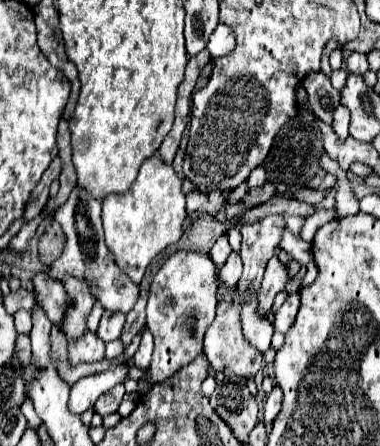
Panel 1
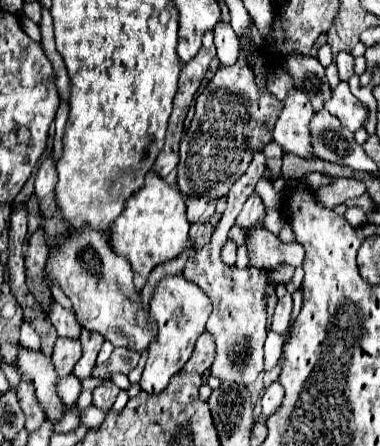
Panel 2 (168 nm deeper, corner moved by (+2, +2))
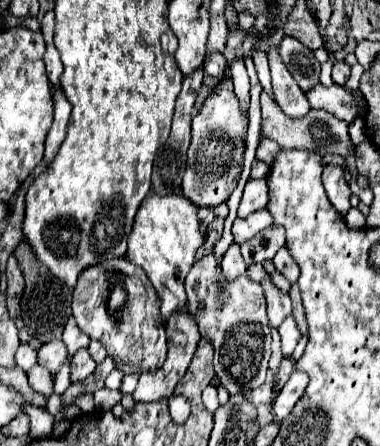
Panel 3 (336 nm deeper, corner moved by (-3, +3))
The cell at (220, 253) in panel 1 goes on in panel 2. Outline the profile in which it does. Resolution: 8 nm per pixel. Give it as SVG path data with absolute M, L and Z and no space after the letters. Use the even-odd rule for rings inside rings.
M225 241L225 245L221 247L221 259L223 259L223 263L235 265L235 251L237 251L237 245L233 241Z

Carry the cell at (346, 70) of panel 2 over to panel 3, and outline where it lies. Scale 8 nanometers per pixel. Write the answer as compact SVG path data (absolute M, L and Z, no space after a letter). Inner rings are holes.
M336 62L332 68L332 80L334 84L344 86L346 84L346 76L350 76L350 66L346 62Z

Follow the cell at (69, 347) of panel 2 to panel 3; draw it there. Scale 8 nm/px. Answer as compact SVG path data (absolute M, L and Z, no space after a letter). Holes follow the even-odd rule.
M60 340L46 342L38 348L38 364L48 368L52 374L58 372L58 368L64 364L64 360L66 360L66 348Z

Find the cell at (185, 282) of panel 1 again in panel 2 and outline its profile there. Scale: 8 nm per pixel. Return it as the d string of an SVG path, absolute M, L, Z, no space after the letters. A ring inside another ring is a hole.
M183 273L167 275L155 285L149 301L149 317L151 325L157 327L157 335L149 345L149 359L139 383L143 391L147 393L163 391L169 379L183 369L183 365L191 357L197 337L205 331L209 313L211 313L209 297L205 297L205 291L197 289L197 285L189 281Z

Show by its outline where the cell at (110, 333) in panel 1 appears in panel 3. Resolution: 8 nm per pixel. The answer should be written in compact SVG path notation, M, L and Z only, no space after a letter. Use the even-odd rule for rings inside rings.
M82 350L82 352L76 352L74 354L74 360L72 360L72 370L70 370L70 382L76 384L76 382L82 382L86 380L96 368L96 362L92 360L92 356L88 354L88 350Z

